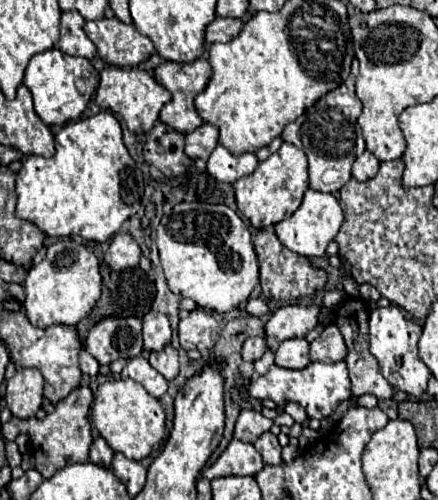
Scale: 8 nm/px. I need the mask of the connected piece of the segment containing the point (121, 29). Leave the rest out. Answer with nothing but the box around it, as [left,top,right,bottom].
[85,18,155,66]

